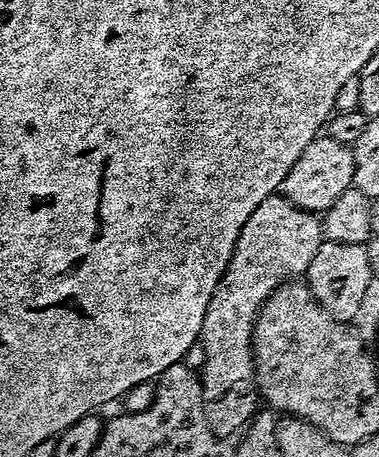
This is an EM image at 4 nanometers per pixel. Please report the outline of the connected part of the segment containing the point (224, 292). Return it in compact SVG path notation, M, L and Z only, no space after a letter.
M280 192L262 200L262 204L254 208L250 220L242 224L242 232L238 232L238 244L234 244L234 252L230 256L230 264L218 280L218 288L214 288L210 304L206 304L206 316L202 316L202 328L198 339L206 352L204 365L198 371L204 397L204 411L210 428L217 436L236 433L239 435L256 414L258 410L256 357L252 355L252 333L256 318L260 315L262 304L281 284L307 275L310 260L314 260L321 241L321 219L313 211L290 204L290 200Z

